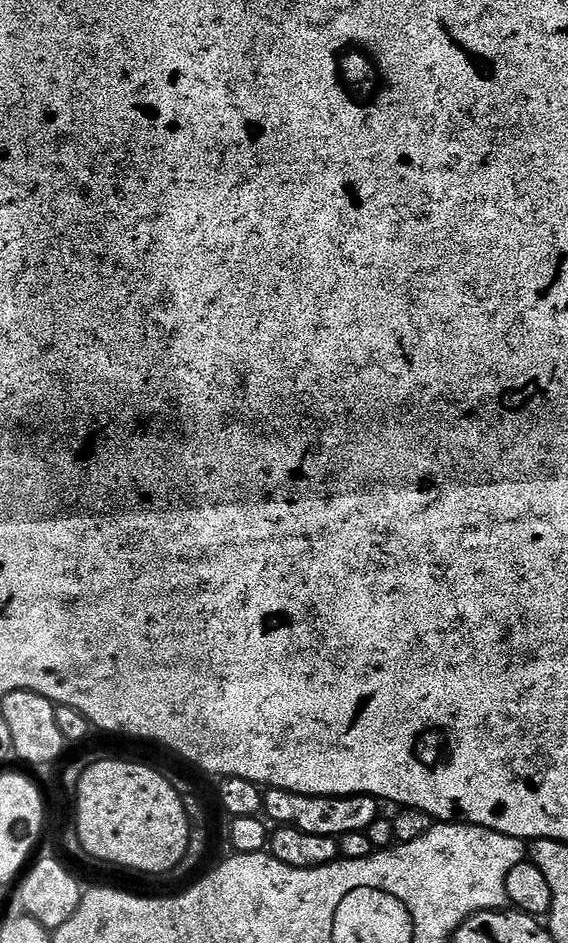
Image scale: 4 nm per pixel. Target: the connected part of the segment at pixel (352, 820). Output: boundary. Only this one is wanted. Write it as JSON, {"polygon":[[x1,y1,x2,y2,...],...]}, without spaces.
{"polygon":[[268,788,264,792,264,807,262,812,273,825,297,828,306,834,339,838,346,834,354,834,355,832,367,832,368,827,381,815,379,807,381,808,381,805,374,796,307,796,297,792,287,792,281,788]]}

